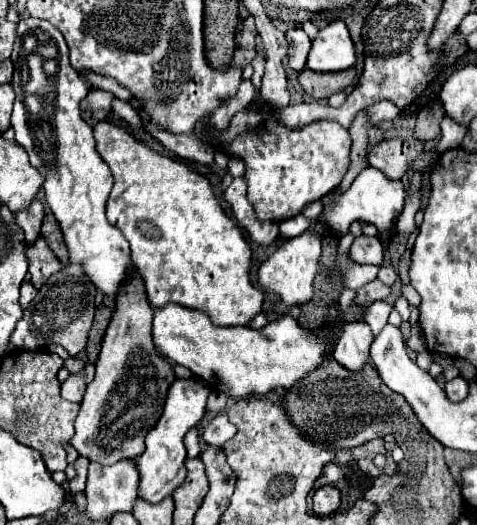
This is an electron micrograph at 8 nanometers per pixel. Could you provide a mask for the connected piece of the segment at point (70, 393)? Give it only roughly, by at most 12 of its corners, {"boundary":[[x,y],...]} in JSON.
{"boundary":[[94,365],[62,383],[62,397],[80,403],[88,383],[94,379]]}

